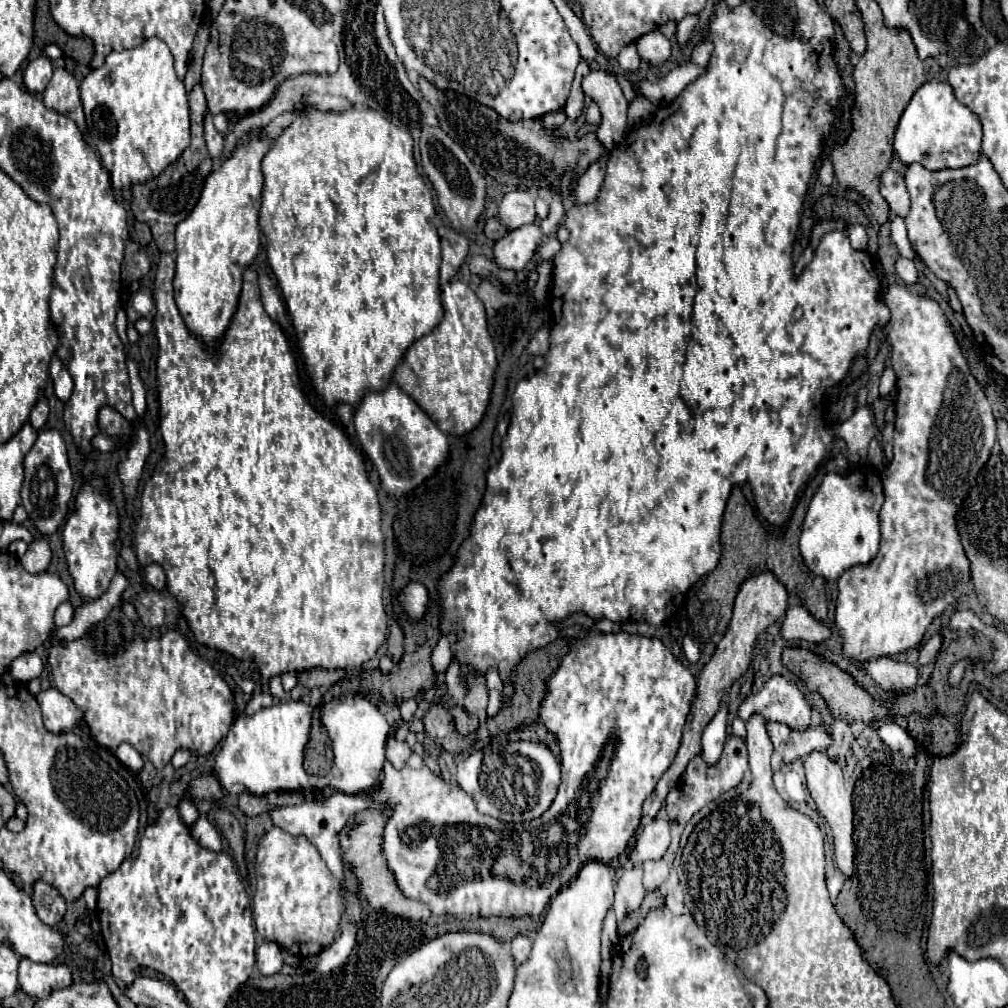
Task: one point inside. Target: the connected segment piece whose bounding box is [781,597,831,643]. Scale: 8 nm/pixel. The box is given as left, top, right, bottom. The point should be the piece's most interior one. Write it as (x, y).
(798, 625)

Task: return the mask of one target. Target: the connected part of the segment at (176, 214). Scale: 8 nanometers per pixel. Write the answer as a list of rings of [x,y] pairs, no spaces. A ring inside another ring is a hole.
[[[195,85],[189,91],[189,107],[191,107],[191,145],[159,177],[133,185],[131,211],[137,221],[143,221],[151,227],[153,241],[157,243],[157,249],[161,253],[171,253],[175,249],[173,247],[175,245],[175,239],[173,239],[175,227],[183,219],[187,219],[189,213],[193,211],[193,207],[197,205],[201,191],[205,187],[205,179],[209,177],[209,173],[213,169],[211,155],[205,147],[205,137],[203,137],[203,121],[205,121],[205,113],[207,113],[207,103],[205,103],[205,95],[203,95],[201,85]]]

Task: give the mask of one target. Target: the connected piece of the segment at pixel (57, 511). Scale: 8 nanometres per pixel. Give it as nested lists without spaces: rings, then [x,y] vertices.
[[[43,429],[39,431],[35,445],[25,457],[25,483],[21,489],[23,507],[29,519],[37,525],[37,529],[41,529],[41,533],[45,535],[51,535],[63,523],[69,509],[71,495],[73,495],[73,477],[67,461],[65,441],[57,429]]]

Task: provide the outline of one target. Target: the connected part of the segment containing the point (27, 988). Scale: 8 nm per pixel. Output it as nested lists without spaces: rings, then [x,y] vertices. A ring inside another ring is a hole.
[[[31,959],[19,963],[19,987],[31,997],[47,997],[51,989],[71,985],[71,969],[65,965],[43,965]]]

